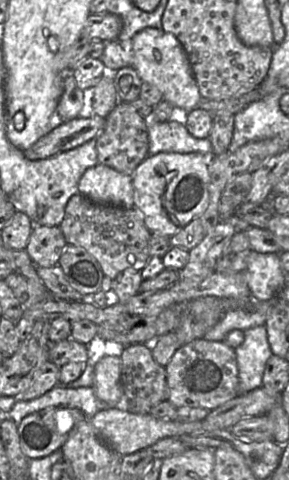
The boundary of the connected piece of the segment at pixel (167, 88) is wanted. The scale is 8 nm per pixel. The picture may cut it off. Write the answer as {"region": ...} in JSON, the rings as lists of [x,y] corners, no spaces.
{"region":[[[147,27],[133,36],[130,52],[132,65],[142,80],[155,86],[162,93],[163,99],[174,108],[188,113],[202,101],[188,55],[175,35],[163,29]]]}

